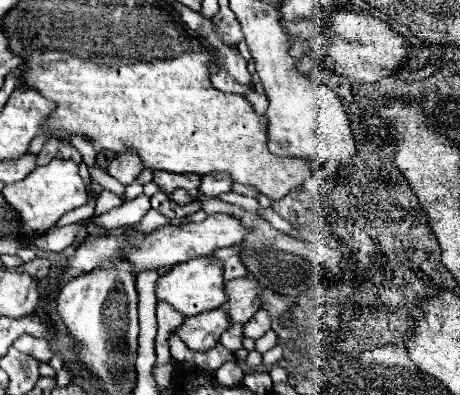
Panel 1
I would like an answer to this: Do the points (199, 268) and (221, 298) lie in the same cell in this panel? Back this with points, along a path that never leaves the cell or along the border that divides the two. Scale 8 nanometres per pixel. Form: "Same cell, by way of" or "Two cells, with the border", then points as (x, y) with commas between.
Same cell, by way of (210, 293)

